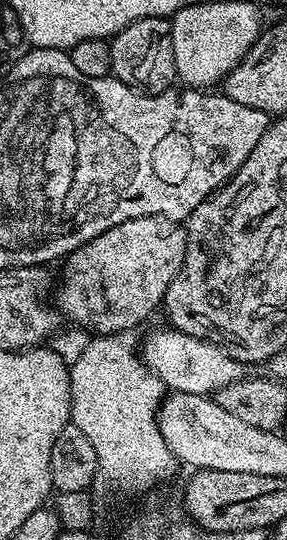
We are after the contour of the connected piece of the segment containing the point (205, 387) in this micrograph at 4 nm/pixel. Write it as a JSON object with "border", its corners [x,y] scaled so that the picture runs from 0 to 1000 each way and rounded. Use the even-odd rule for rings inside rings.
{"border":[[[571,609],[533,611],[498,626],[488,657],[523,689],[547,694],[599,728],[728,733],[763,719],[857,698],[857,672],[826,670],[760,635],[641,619],[634,611]]]}

